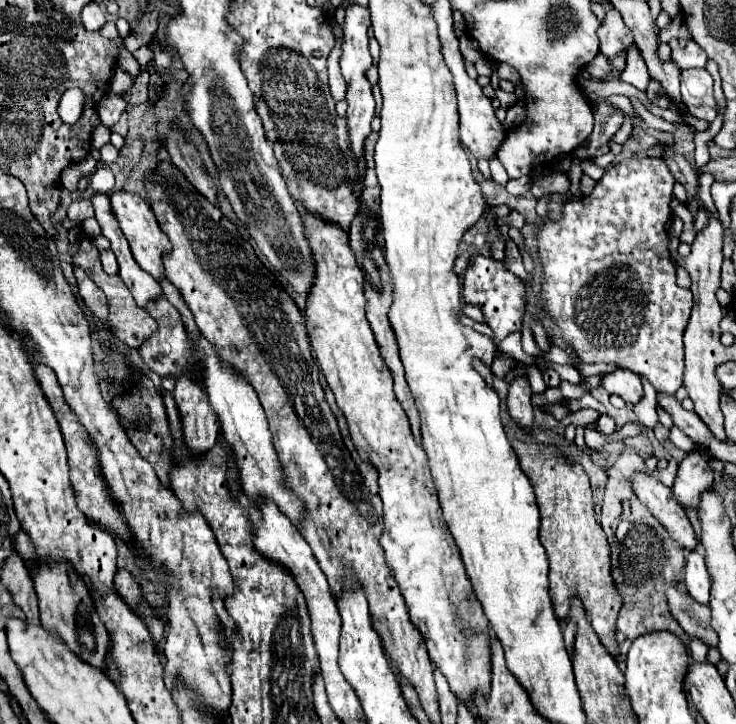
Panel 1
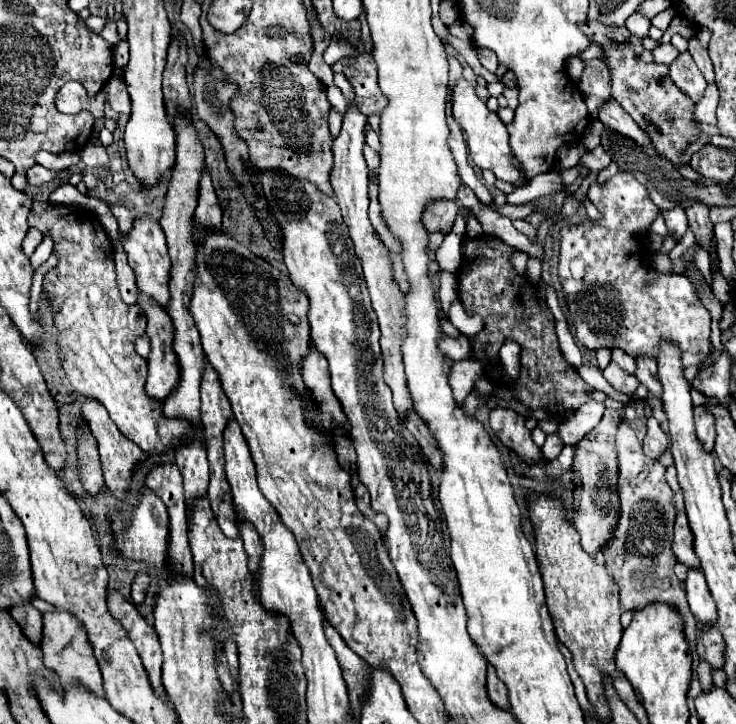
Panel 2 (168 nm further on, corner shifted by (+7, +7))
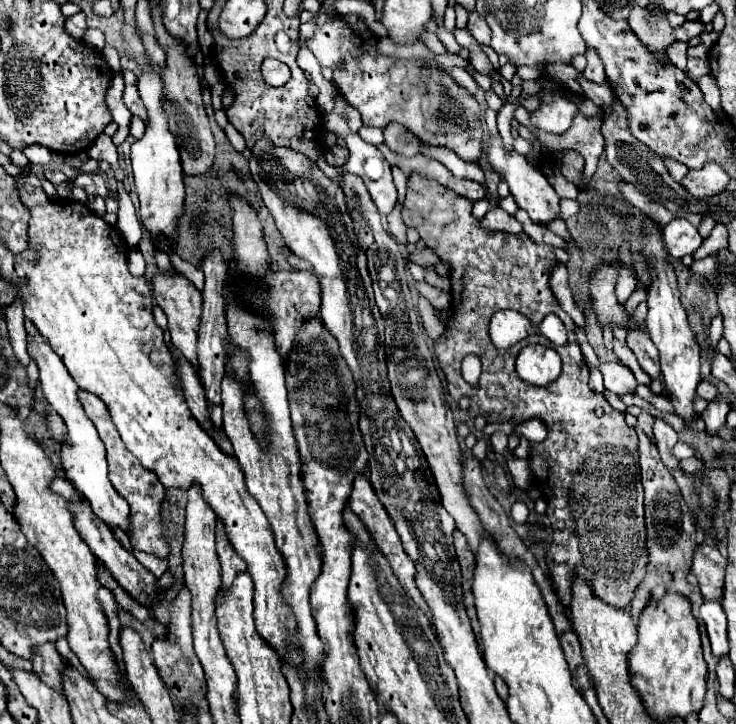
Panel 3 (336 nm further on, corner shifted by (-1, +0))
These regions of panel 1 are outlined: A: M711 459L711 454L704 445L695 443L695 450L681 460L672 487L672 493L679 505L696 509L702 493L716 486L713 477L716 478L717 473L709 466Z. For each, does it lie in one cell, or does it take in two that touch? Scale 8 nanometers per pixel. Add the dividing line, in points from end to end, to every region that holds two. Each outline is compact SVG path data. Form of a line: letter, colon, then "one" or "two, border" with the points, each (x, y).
A: one

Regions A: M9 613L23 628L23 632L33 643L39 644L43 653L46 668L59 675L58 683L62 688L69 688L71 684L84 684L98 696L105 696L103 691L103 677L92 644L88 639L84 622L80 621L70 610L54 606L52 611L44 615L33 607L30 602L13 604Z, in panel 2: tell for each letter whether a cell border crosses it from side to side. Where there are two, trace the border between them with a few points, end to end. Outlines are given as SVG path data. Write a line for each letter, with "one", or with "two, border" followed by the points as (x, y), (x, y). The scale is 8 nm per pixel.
A: two, border (43, 615), (41, 629), (39, 643)

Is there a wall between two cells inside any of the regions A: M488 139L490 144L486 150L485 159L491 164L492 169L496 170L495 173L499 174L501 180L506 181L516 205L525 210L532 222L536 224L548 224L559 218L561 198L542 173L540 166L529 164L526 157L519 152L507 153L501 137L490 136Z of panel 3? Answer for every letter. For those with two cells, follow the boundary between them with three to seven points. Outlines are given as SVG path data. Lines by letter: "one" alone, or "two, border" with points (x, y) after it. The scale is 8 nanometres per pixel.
A: one

